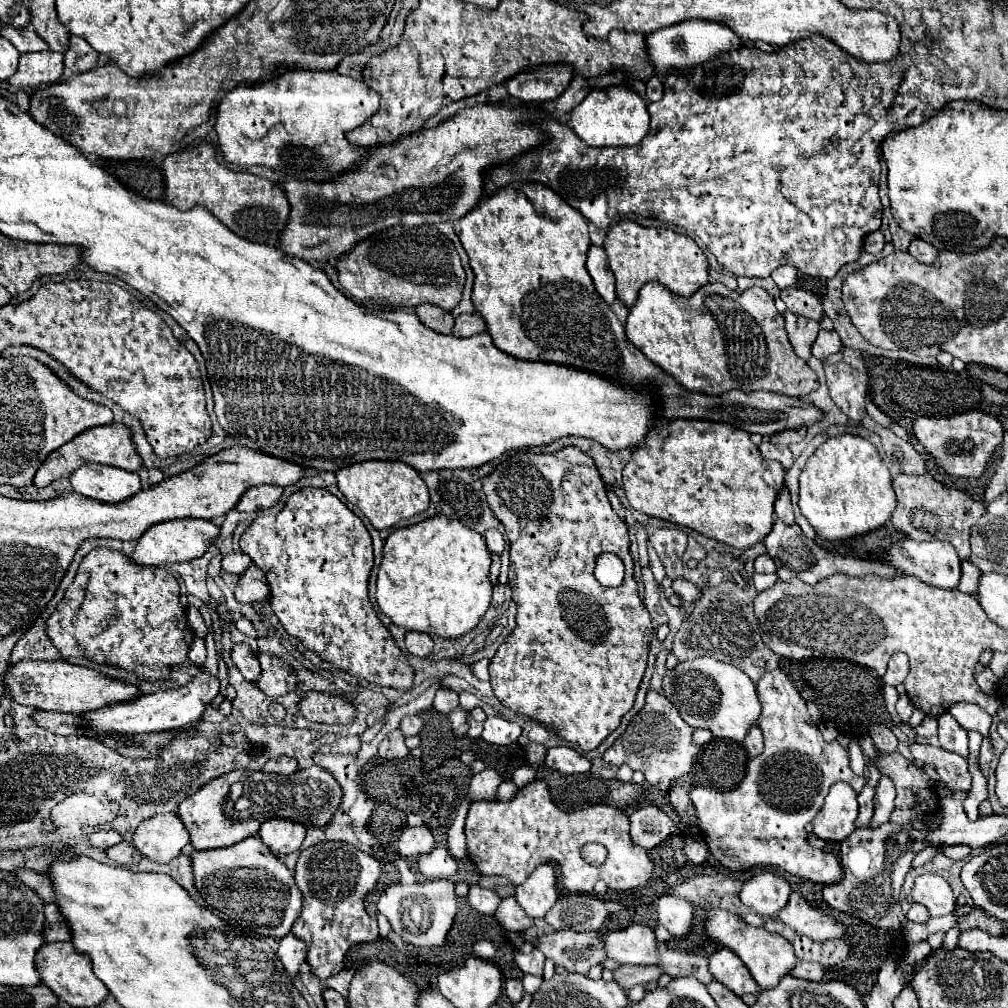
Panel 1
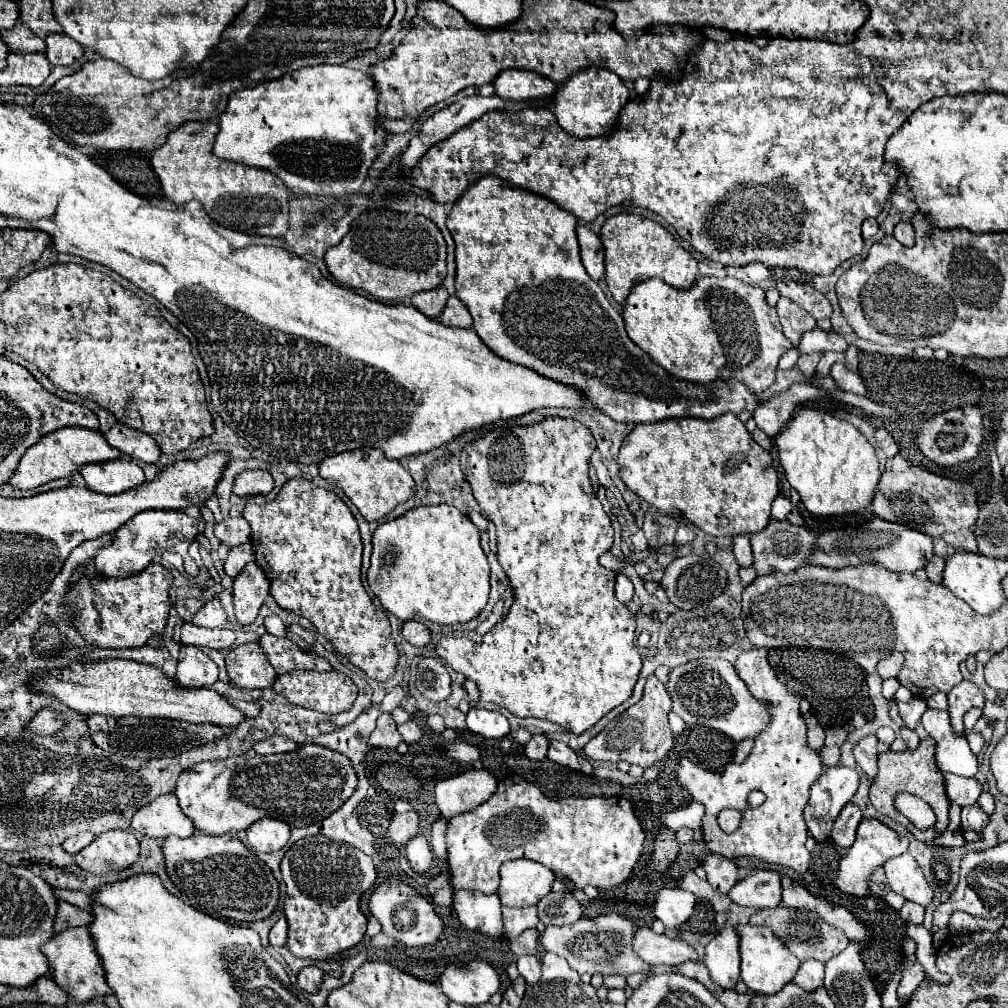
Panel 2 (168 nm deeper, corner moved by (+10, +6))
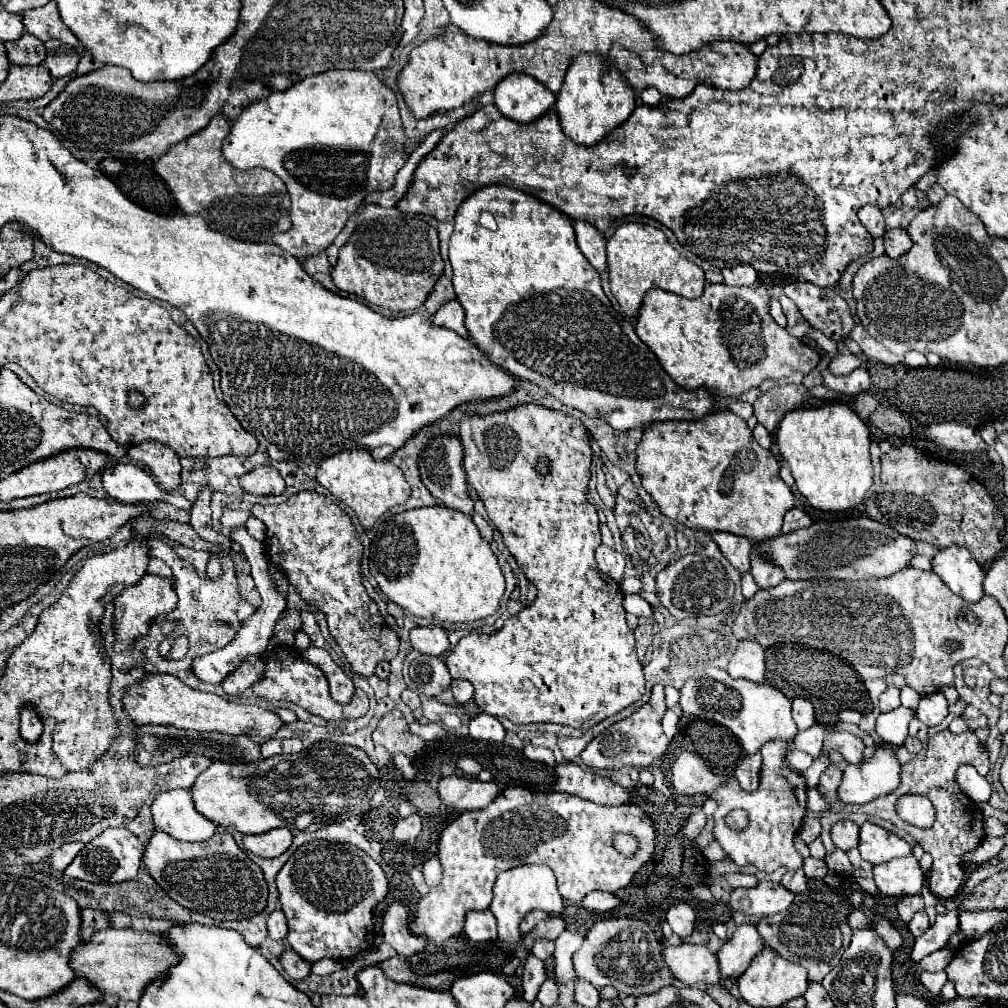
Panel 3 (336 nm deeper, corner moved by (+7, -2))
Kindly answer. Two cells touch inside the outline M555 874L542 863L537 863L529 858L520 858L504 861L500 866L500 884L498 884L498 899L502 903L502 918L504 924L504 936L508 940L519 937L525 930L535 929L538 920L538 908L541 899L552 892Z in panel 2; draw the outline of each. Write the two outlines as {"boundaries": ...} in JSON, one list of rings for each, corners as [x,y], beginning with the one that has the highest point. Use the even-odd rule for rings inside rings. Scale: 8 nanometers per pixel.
{"boundaries":[[[[529,858],[504,861],[496,895],[505,907],[537,906],[552,892],[554,881],[555,874],[542,863]]],[[[502,906],[504,936],[508,940],[519,937],[525,930],[535,929],[538,920],[538,908],[530,907],[505,907]]]]}

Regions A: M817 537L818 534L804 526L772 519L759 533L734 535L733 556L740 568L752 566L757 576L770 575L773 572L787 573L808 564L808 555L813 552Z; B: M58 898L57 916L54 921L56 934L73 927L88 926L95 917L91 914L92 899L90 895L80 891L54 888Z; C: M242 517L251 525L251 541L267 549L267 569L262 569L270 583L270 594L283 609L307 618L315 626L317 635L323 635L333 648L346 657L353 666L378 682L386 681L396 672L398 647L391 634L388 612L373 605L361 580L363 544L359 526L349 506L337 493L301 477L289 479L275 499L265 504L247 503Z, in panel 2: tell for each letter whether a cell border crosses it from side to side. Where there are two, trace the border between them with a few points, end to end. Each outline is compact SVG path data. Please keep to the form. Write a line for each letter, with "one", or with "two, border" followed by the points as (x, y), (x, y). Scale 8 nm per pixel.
A: two, border (750, 535), (749, 543), (752, 565)
B: two, border (58, 900), (64, 899), (89, 911)
C: one

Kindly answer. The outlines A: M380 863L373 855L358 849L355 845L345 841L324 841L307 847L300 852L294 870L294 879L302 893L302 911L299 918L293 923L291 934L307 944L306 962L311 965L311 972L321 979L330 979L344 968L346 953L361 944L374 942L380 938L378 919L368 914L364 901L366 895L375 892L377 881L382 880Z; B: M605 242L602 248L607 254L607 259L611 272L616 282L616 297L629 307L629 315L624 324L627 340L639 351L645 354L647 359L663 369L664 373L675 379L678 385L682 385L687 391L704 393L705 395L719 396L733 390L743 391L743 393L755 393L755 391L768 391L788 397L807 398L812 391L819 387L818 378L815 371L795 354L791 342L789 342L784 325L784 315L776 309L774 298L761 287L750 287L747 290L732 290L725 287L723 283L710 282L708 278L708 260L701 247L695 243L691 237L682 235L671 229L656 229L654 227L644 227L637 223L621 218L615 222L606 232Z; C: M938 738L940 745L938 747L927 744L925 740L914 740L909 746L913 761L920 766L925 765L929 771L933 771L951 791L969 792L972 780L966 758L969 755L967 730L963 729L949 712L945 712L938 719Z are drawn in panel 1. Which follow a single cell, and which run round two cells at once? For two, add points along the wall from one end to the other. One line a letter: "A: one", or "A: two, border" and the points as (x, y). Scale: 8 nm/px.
A: one
B: two, border (709, 282), (685, 297), (673, 293), (660, 282), (645, 282), (629, 307)
C: two, border (939, 746), (951, 752), (956, 752), (965, 758)

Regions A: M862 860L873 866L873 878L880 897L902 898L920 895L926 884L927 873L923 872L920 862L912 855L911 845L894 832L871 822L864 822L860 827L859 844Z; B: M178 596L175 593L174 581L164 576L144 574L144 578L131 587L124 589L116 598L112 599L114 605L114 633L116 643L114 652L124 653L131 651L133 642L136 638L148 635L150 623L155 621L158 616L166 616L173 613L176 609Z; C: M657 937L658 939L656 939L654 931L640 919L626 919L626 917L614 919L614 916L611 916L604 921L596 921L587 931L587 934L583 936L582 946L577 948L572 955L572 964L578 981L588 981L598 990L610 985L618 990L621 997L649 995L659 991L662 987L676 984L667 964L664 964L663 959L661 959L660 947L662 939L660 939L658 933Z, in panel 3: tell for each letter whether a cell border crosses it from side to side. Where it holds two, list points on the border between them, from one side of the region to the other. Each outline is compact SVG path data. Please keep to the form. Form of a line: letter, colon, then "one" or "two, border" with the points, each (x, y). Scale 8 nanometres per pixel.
A: two, border (911, 854), (891, 858), (873, 866)
B: one
C: one

